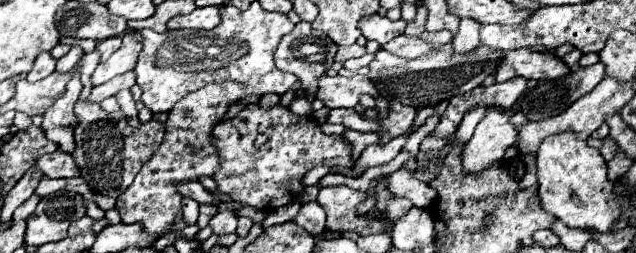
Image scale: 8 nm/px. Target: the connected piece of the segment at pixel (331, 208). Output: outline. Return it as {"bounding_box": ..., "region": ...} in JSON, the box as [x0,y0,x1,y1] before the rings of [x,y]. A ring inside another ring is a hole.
{"bounding_box":[317,186,387,236],"region":[[[347,186],[321,188],[317,202],[327,214],[327,228],[341,232],[357,232],[361,236],[379,234],[387,230],[387,216],[383,222],[367,222],[367,216],[357,216],[357,206],[365,200],[365,194]]]}

